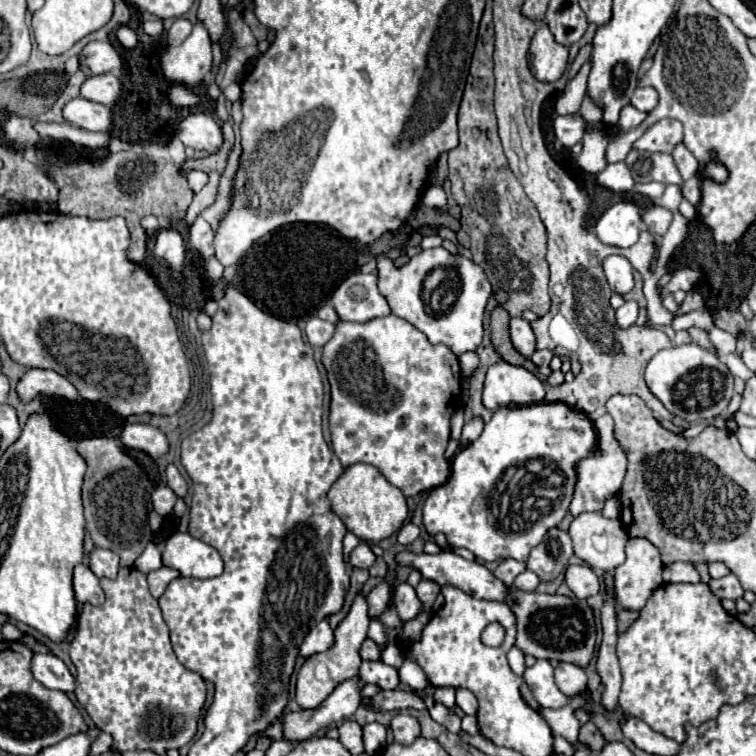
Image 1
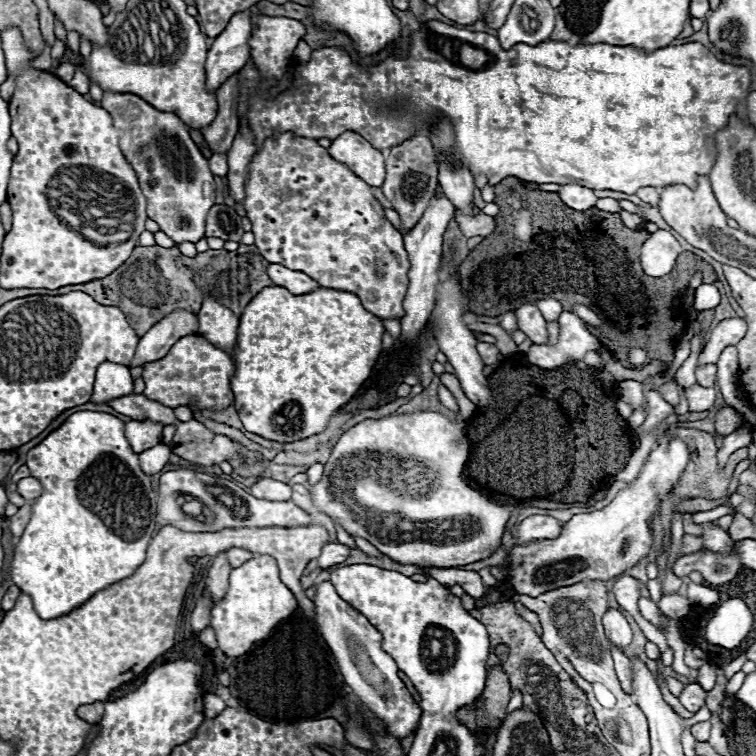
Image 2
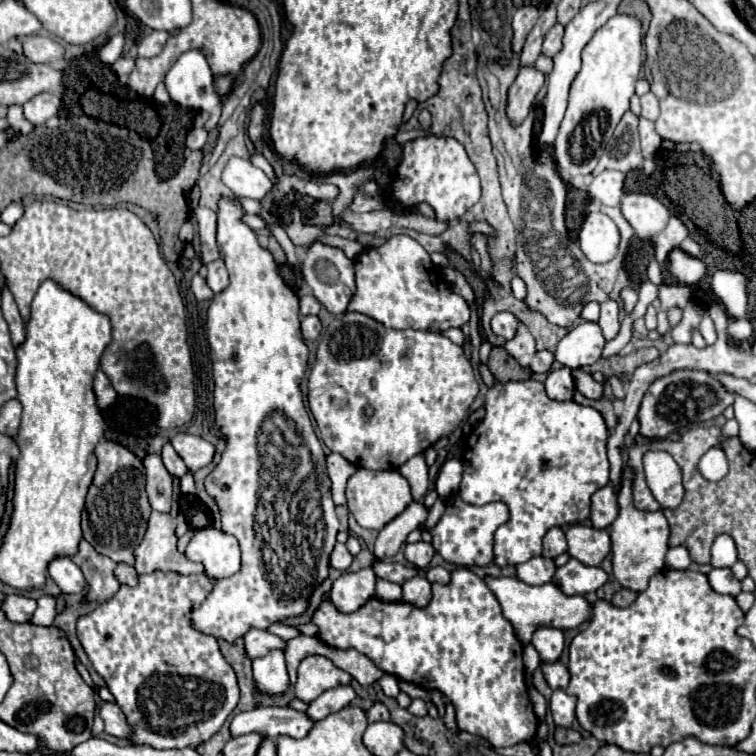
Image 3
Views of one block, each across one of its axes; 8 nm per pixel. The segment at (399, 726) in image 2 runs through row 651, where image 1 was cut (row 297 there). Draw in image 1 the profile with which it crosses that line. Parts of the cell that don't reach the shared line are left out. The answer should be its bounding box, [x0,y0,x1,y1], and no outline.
[332,274,390,322]

